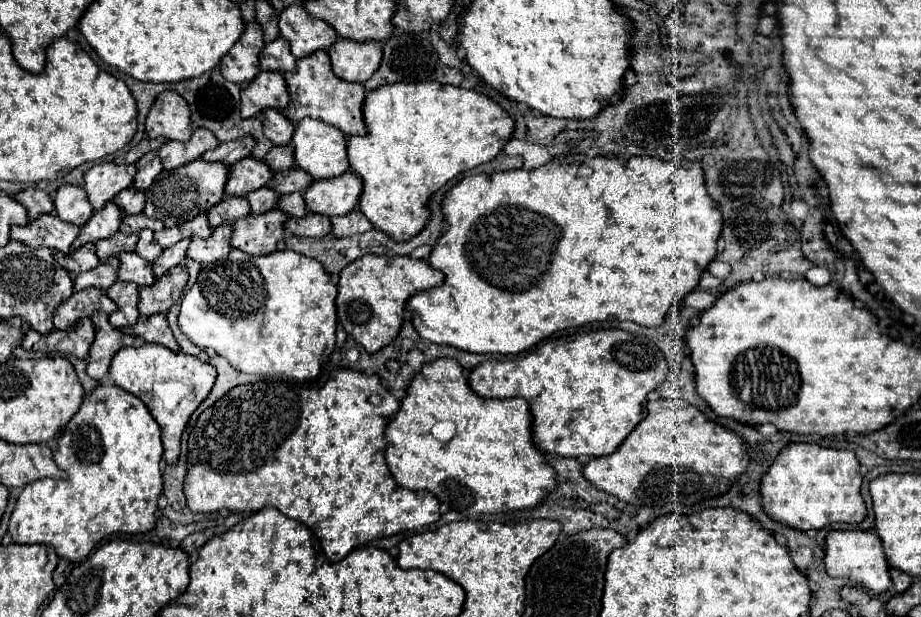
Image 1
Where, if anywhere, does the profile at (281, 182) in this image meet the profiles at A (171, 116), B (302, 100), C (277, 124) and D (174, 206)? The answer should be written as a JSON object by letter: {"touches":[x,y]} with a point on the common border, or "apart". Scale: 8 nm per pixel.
{"A":"apart","B":"apart","C":"apart","D":"apart"}

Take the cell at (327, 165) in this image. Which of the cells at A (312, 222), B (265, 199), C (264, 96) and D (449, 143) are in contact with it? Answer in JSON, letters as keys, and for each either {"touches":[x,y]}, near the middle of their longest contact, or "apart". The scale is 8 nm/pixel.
{"A":"apart","B":"apart","C":"apart","D":{"touches":[346,151]}}

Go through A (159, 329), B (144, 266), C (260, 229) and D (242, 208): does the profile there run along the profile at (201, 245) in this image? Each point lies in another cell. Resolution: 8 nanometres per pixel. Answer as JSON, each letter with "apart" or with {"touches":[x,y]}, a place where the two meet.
{"A":"apart","B":"apart","C":{"touches":[231,236]},"D":{"touches":[221,224]}}

